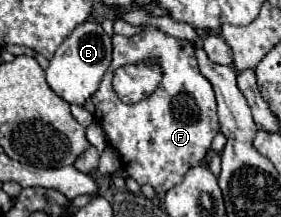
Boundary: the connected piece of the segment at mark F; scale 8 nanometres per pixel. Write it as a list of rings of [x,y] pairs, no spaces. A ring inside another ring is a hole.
[[[153,26],[129,38],[113,34],[113,60],[91,102],[95,104],[95,118],[105,130],[109,144],[123,158],[121,162],[129,176],[141,186],[151,184],[159,194],[177,186],[189,168],[203,164],[211,140],[219,132],[215,94],[197,68],[193,44],[167,36]],[[147,60],[161,68],[163,78],[147,102],[125,104],[113,90],[113,74],[121,66]]]

